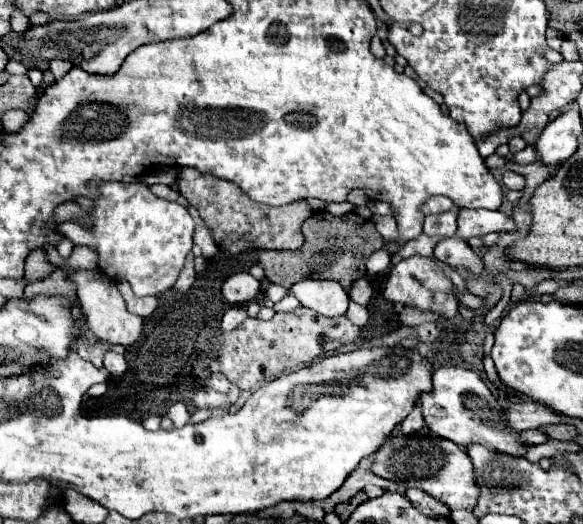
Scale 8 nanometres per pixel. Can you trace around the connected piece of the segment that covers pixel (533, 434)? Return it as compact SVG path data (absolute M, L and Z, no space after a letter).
M528 429L528 431L522 431L520 439L524 439L526 445L538 445L538 443L546 443L548 435L544 435L544 431L540 429Z

